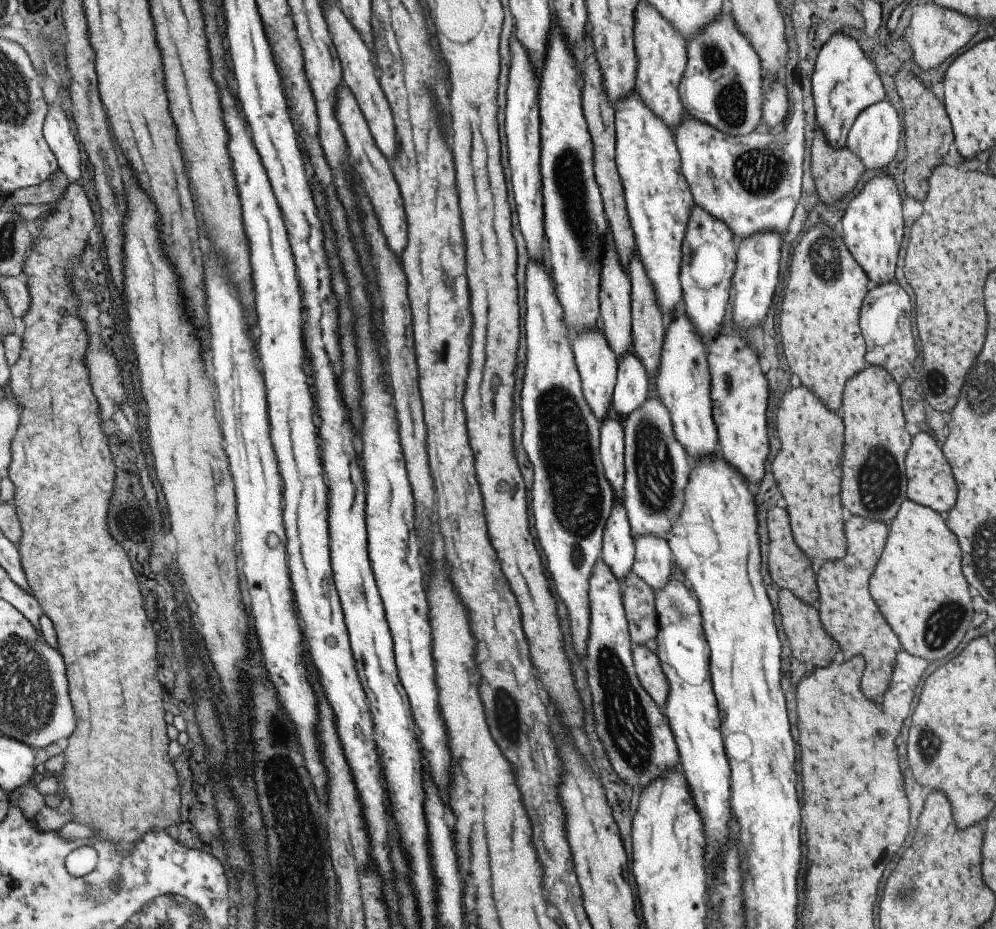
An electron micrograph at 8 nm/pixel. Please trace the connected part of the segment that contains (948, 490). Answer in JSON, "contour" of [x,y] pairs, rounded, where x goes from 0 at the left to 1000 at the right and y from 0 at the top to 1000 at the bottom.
{"contour":[[[923,464],[914,471],[914,480],[908,494],[910,515],[910,536],[930,545],[948,555],[960,539],[960,525],[957,511],[946,485],[931,465]]]}

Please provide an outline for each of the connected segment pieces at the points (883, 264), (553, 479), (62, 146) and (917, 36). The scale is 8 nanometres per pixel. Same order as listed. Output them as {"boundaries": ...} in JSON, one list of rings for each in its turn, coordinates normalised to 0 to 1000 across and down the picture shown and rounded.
{"boundaries":[[[[892,183],[869,196],[856,211],[844,236],[847,264],[868,294],[873,307],[895,304],[907,254],[906,216],[895,186],[896,183]]],[[[535,280],[527,288],[525,355],[529,383],[521,441],[525,450],[523,478],[535,502],[535,566],[539,568],[539,583],[559,642],[569,652],[575,695],[584,707],[588,704],[591,674],[590,624],[602,598],[604,571],[616,543],[616,532],[606,513],[600,488],[602,456],[584,425],[555,300],[543,282]]],[[[59,110],[46,114],[42,145],[53,168],[56,170],[58,183],[66,189],[68,196],[75,196],[79,192],[79,157],[77,157],[77,151],[75,151],[71,138],[69,138],[69,129],[61,121],[61,116],[59,116]]],[[[935,1],[929,4],[920,3],[914,13],[915,19],[910,32],[910,42],[914,50],[914,60],[925,75],[941,73],[951,60],[961,58],[961,54],[967,52],[983,30],[978,19],[953,10],[946,10]]]]}

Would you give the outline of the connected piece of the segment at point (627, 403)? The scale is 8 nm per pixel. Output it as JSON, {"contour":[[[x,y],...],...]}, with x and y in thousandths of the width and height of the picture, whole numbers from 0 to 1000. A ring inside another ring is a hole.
{"contour":[[[636,372],[634,379],[628,380],[621,388],[618,396],[618,410],[614,422],[614,432],[612,433],[613,439],[619,442],[622,451],[627,450],[635,442],[638,441],[650,426],[650,416],[652,416],[651,403],[645,393],[645,390],[636,381]]]}

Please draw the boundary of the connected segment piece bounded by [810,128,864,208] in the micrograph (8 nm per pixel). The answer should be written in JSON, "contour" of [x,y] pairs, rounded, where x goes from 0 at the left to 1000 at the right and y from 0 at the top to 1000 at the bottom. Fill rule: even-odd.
{"contour":[[[822,138],[813,155],[813,186],[821,215],[830,222],[842,217],[866,187],[865,174],[850,158],[834,159]]]}

